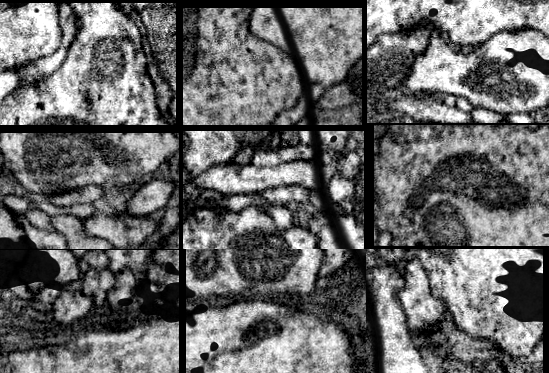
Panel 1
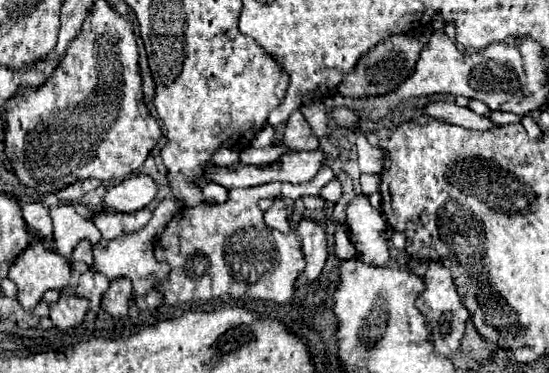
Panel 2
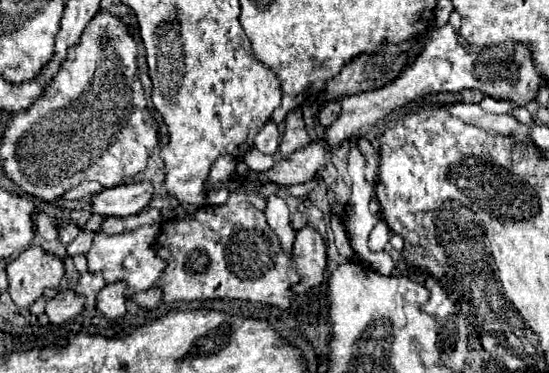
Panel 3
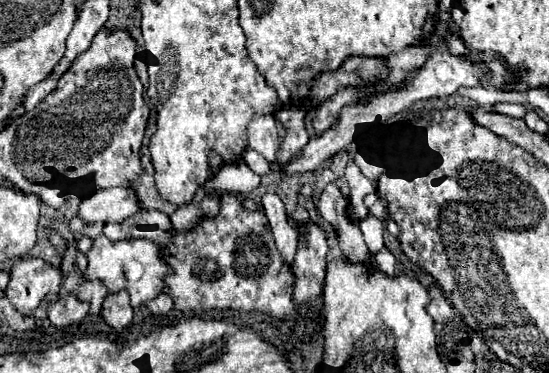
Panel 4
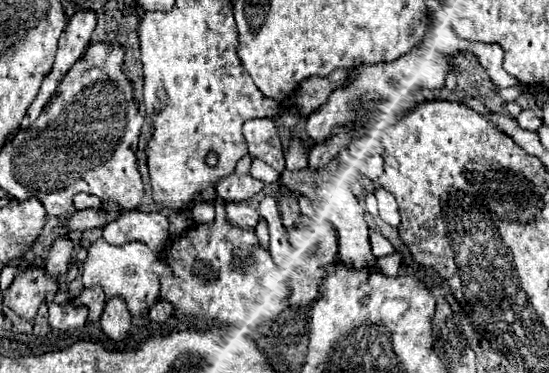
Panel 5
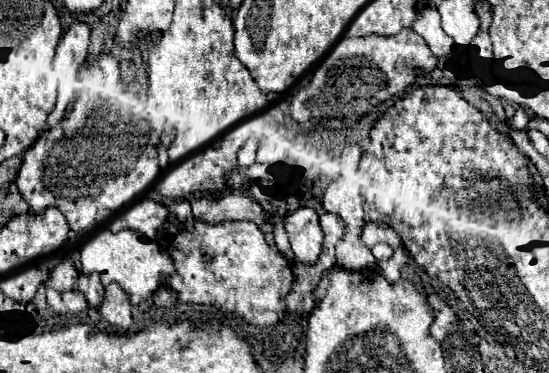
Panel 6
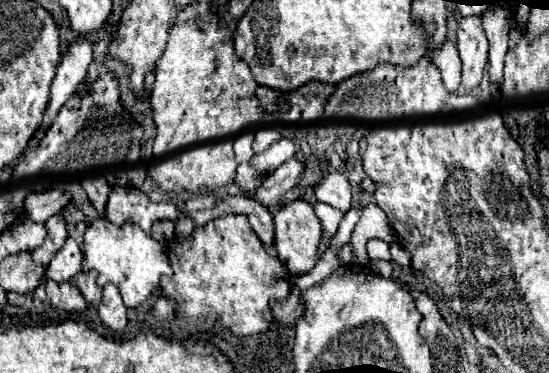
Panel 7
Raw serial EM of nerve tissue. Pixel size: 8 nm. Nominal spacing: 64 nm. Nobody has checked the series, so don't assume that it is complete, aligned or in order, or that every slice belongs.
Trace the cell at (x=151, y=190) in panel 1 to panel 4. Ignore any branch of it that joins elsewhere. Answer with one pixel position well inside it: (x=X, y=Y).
(x=114, y=205)

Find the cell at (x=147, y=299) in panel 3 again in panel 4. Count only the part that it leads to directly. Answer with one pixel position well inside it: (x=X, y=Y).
(x=163, y=305)

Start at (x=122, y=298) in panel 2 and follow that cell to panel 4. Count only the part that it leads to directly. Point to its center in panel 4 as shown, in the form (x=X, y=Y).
(x=117, y=312)

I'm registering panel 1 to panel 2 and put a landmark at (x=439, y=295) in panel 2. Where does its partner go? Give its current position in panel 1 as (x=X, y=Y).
(x=418, y=301)

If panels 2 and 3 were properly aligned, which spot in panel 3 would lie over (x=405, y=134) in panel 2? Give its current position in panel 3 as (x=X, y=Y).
(x=398, y=132)

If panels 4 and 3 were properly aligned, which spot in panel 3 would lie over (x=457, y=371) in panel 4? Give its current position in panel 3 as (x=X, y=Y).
(x=456, y=372)

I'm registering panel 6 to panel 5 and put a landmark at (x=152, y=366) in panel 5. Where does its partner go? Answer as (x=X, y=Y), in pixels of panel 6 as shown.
(x=154, y=346)

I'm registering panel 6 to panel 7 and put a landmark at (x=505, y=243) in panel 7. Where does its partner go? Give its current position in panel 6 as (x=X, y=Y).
(x=503, y=249)

